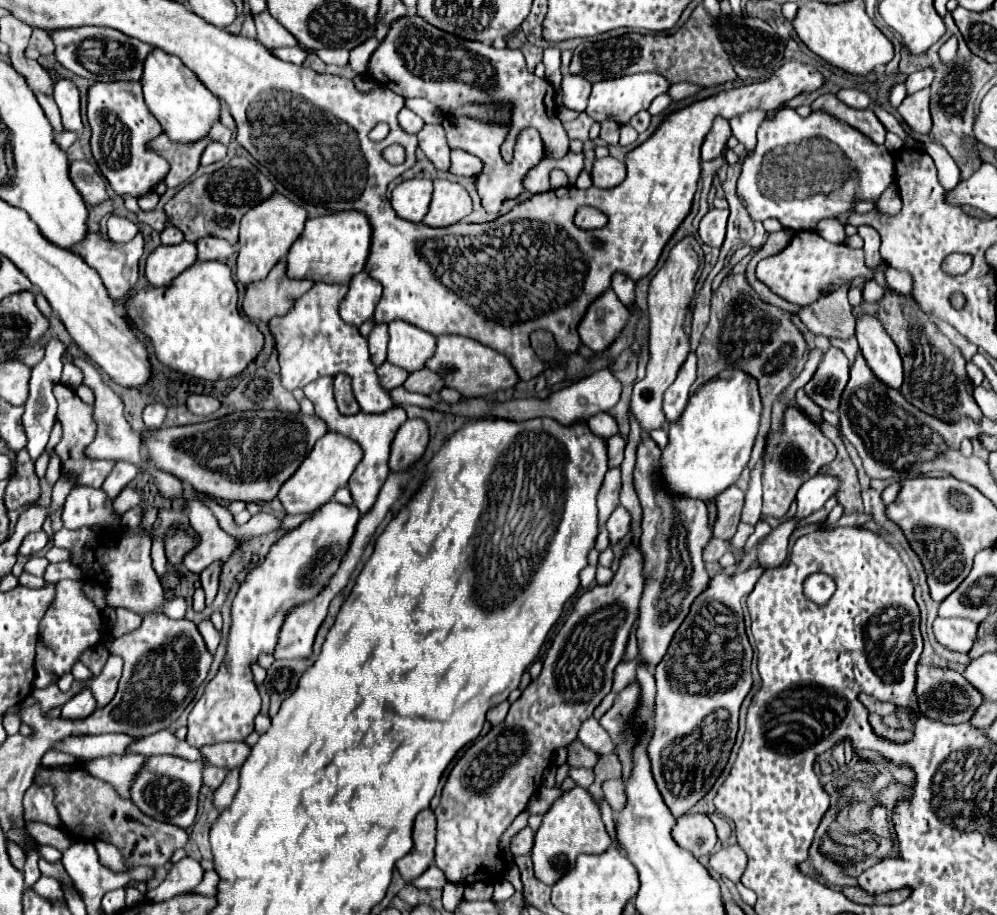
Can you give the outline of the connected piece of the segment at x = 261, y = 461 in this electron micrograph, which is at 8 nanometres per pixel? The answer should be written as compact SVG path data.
M248 410L234 412L210 422L178 426L166 430L152 430L150 440L144 444L148 458L156 468L178 476L188 482L196 492L210 494L224 500L246 500L246 502L266 502L274 500L282 484L298 470L304 458L312 452L316 440L328 432L328 426L316 414L306 416L302 412L280 412L280 410Z

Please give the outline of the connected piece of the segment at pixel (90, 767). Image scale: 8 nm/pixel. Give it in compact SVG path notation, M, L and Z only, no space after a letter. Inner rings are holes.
M122 754L122 756L104 756L88 760L86 764L76 762L74 766L84 768L90 776L110 784L122 798L130 800L130 788L136 776L142 772L146 756L140 754Z

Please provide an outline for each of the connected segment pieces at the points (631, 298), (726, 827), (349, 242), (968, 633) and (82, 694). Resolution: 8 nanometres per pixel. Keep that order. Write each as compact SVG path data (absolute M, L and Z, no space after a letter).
M616 274L612 280L612 288L622 304L632 306L636 302L636 282L632 282L628 276Z
M709 814L708 817L715 825L718 839L723 843L727 841L732 833L731 826L728 823L726 823L725 820L717 817L714 814Z
M348 210L310 218L304 232L288 252L288 276L328 284L348 284L358 272L364 270L370 254L370 240L372 226L364 212Z
M936 618L934 634L938 642L956 652L970 652L978 624L966 618Z
M84 688L80 690L74 698L70 698L64 706L62 706L62 716L70 718L70 720L76 720L76 718L84 718L84 716L90 716L96 708L96 700L90 692L90 688Z

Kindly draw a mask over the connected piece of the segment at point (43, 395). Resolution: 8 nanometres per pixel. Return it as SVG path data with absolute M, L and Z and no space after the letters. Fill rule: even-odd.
M50 340L48 346L46 346L46 356L44 360L32 368L32 378L30 378L30 396L28 396L28 402L26 402L26 412L24 412L24 430L26 430L26 436L28 436L28 452L32 456L32 460L36 460L40 456L40 452L46 448L48 444L48 438L50 438L50 432L52 432L52 426L56 422L56 398L52 394L52 388L60 382L60 376L62 376L62 356L64 356L64 344L60 340Z

